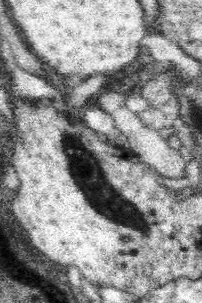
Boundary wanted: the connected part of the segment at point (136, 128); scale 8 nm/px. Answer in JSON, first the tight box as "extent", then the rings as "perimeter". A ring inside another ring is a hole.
{"extent":[96,91,185,179],"perimeter":[[[109,91],[109,93],[101,95],[101,97],[98,95],[96,100],[97,106],[103,108],[106,113],[109,113],[109,115],[114,118],[115,127],[127,137],[129,150],[139,158],[139,161],[152,167],[157,173],[162,175],[163,178],[179,179],[179,177],[185,175],[185,161],[179,153],[179,150],[171,148],[167,143],[167,139],[160,136],[158,131],[147,127],[139,120],[137,113],[131,113],[127,106],[125,106],[123,94]]]}

